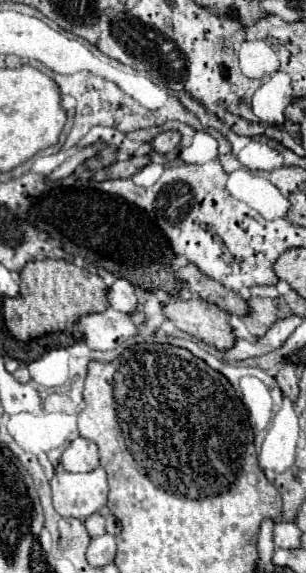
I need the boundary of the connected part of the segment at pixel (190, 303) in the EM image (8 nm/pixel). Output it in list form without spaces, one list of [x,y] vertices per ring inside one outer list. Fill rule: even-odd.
[[[177,298],[173,304],[163,306],[163,312],[179,330],[217,350],[229,350],[235,344],[229,314],[205,300]]]

